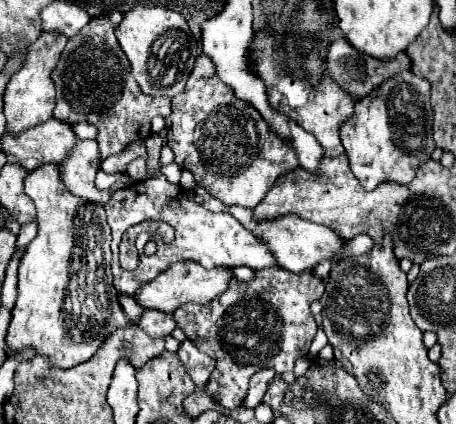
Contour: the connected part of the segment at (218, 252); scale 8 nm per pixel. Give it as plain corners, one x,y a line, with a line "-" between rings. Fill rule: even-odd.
156,174
154,178
150,178
146,182
136,182
132,186
118,190
106,202
106,214
108,214
108,224
112,228
114,286
116,286
116,290
120,290
128,296
132,296
132,292
136,292
136,288
140,288
140,284
146,284
148,280
152,280
160,272
164,272
168,266
172,266
174,262
182,262
182,260
198,262
204,268
248,266
252,270
260,270
260,268
268,268
268,266
276,264
276,260
272,260
272,256
268,256
268,248
264,248
264,244
260,244
260,240
256,240
238,220
234,220
234,216
230,216
226,212
214,214
214,212
208,212
206,208
200,208
200,204
190,202
186,198
186,192
180,186
170,184
162,174
-
142,220
168,222
170,226
176,228
176,238
172,244
158,242
158,252
152,256
144,256
140,260
140,266
136,270
128,272
118,264
118,242
130,226
140,224

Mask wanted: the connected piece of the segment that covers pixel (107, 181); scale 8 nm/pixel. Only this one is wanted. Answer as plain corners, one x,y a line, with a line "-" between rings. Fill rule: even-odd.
100,170
100,172
96,174
94,184
96,184
96,188
100,188
100,190
108,190
120,176
122,176
122,174
106,174
106,172

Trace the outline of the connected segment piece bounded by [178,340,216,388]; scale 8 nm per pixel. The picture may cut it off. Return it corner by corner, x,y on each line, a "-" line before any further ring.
184,340
180,344
180,350
178,350
178,356
186,368
186,372
190,374
190,378
194,380
194,384
198,388
204,388
212,370
214,370
214,358
210,358
208,354
200,352
190,340

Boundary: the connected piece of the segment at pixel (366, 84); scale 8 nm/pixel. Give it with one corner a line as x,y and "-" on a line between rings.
338,38
330,44
330,50
328,50
328,70
332,74
332,78
348,92
352,94
354,98
362,98
366,96
368,92
372,92
380,82
392,78
394,74
400,74
404,70
410,70
410,58
406,56
406,52
400,52
396,58
392,60
376,60
368,54
362,54
358,52
348,40
344,38

